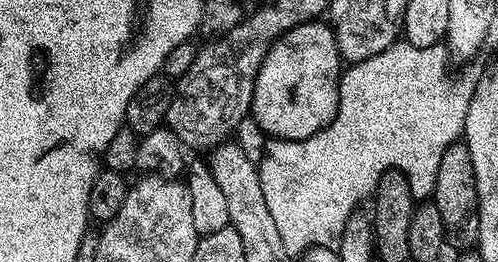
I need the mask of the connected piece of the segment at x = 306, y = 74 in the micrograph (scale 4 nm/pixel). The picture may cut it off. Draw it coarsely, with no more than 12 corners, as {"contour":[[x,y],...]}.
{"contour":[[325,20],[268,51],[250,104],[271,138],[303,141],[338,110]]}

